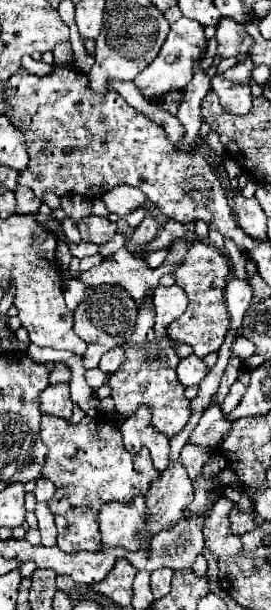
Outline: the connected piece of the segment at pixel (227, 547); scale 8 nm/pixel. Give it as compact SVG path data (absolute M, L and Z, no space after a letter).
M221 496L211 514L205 518L203 534L205 546L219 558L219 556L235 556L241 552L241 536L229 530L229 514L233 510L233 502Z

